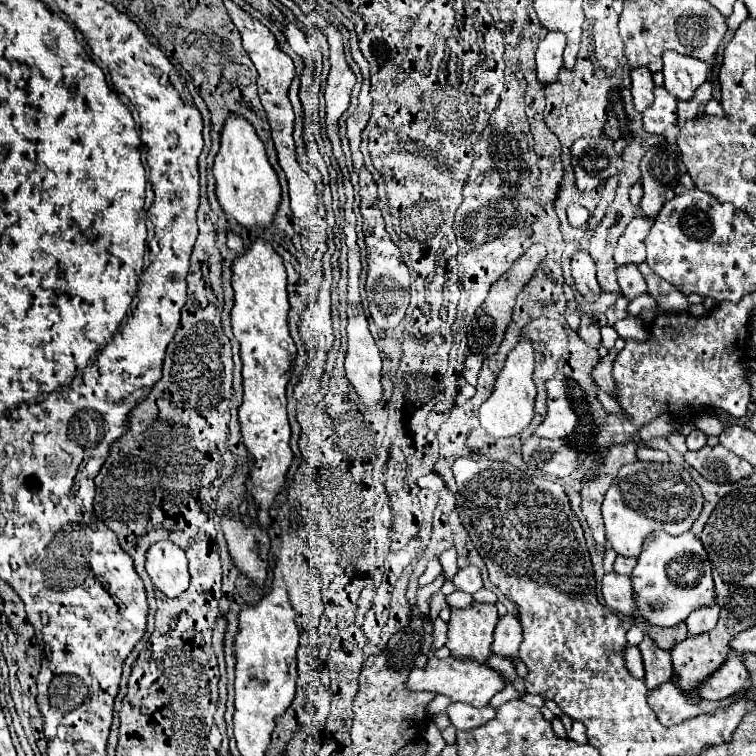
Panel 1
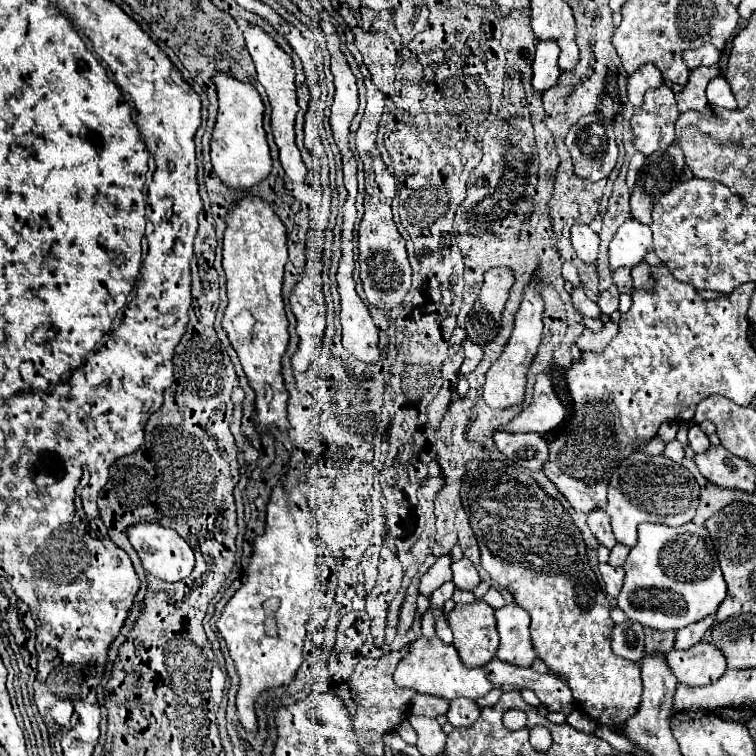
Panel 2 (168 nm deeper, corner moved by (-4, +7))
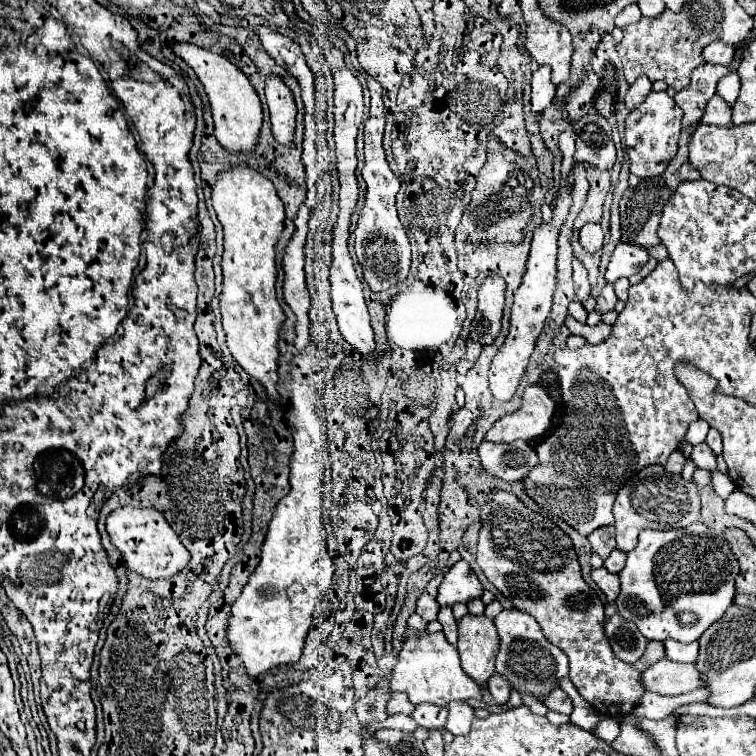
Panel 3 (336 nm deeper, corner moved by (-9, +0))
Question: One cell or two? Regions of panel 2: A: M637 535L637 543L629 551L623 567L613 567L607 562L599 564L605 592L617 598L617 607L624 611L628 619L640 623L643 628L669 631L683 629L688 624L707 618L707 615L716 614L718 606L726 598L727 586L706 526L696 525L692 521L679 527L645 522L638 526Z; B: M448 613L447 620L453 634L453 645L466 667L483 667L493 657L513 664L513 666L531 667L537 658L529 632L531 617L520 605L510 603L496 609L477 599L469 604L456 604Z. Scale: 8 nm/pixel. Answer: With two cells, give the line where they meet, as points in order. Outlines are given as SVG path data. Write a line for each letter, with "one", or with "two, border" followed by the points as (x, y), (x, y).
A: two, border (623, 567), (622, 586), (617, 597)
B: two, border (495, 611), (493, 615), (499, 636), (496, 655)

